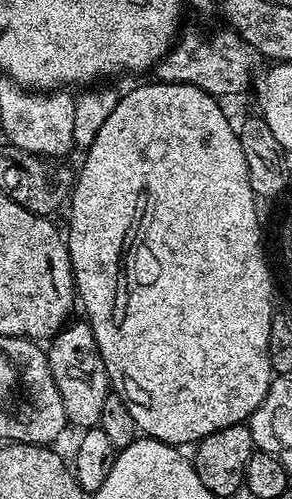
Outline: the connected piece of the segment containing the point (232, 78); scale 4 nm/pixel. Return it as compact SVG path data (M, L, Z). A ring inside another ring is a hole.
M234 31L227 32L216 33L213 37L203 37L200 33L188 33L184 37L183 34L154 67L155 80L165 85L193 85L217 99L249 92L254 74L261 68L262 58L246 39Z

